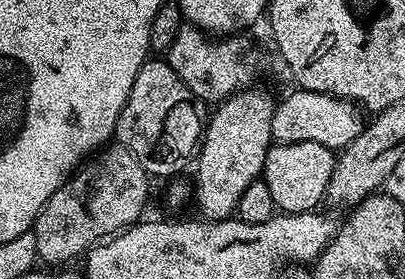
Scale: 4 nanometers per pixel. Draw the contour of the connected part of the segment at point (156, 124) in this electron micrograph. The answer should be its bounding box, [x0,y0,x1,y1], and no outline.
[114,58,188,169]

